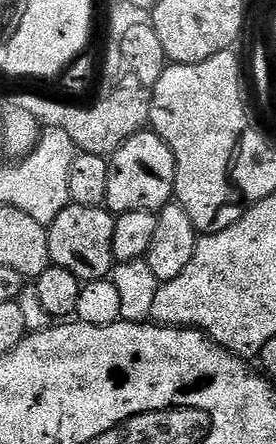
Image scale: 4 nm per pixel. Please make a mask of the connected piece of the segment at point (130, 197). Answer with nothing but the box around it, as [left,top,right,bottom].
[106,132,175,216]

